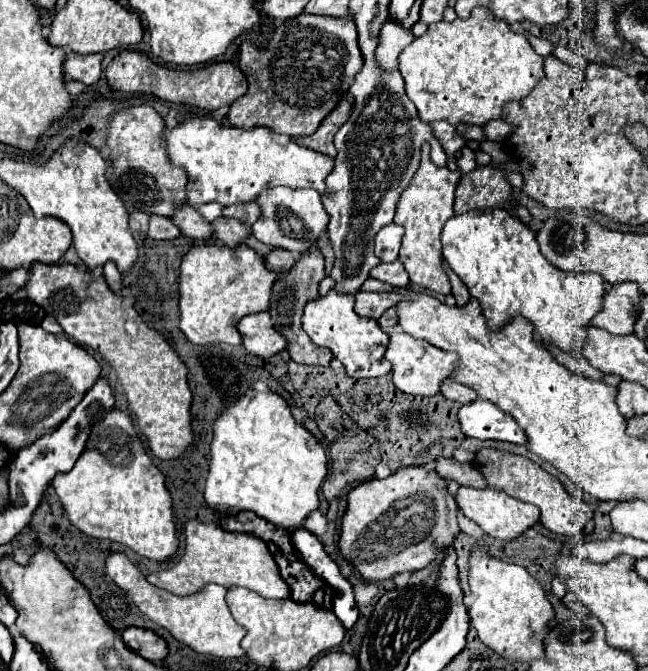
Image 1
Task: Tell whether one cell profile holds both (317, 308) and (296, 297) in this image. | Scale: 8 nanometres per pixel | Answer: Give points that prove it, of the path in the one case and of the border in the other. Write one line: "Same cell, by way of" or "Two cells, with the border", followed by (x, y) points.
Two cells, with the border (319, 295), (319, 297), (306, 303), (301, 318), (302, 327), (318, 347), (328, 348), (332, 352), (333, 358)

